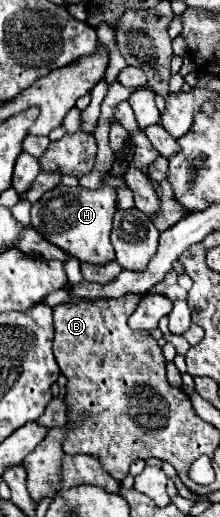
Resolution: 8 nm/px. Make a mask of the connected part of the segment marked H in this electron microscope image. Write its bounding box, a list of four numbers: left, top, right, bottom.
[32,184,118,264]

